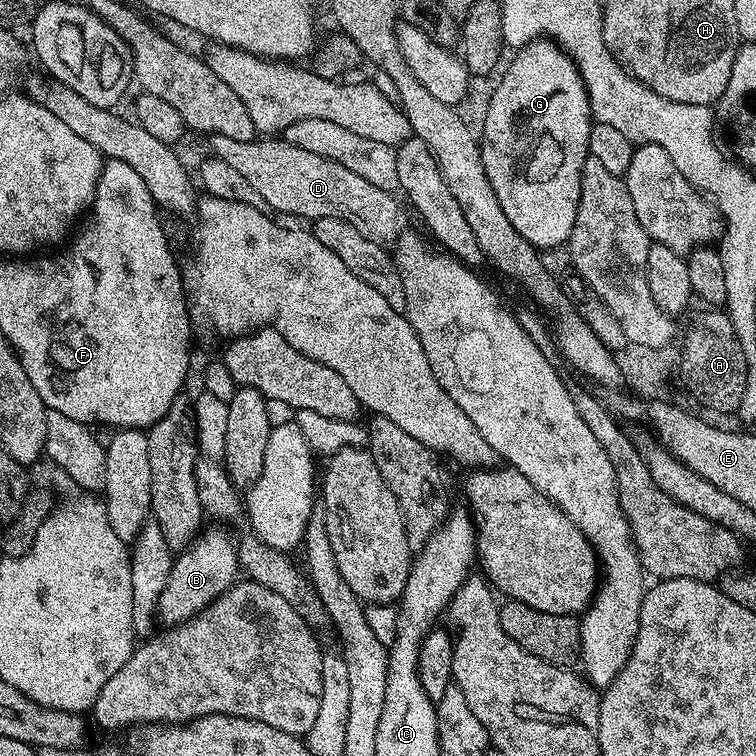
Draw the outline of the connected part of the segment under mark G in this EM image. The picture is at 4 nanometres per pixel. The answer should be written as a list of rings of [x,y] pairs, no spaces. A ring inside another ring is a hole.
[[[547,38],[532,40],[524,47],[515,49],[513,56],[516,57],[509,62],[504,77],[497,82],[496,89],[493,90],[492,97],[488,100],[488,109],[484,112],[484,136],[482,132],[482,139],[479,141],[482,166],[486,170],[486,178],[490,182],[490,186],[498,198],[498,206],[502,206],[502,214],[506,214],[506,218],[510,218],[510,226],[514,226],[514,230],[518,230],[518,234],[522,234],[522,238],[526,238],[526,242],[530,242],[538,250],[556,248],[559,244],[561,247],[567,245],[568,235],[574,226],[574,218],[578,214],[582,166],[589,157],[588,143],[590,142],[590,130],[594,121],[588,105],[588,89],[585,88],[584,80],[580,76],[580,71],[576,69],[572,57],[554,40]]]

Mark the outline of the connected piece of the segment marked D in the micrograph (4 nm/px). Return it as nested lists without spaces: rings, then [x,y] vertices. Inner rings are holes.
[[[213,135],[211,140],[211,155],[222,162],[230,162],[230,166],[234,166],[234,170],[238,170],[246,182],[250,182],[250,186],[254,186],[254,190],[266,198],[273,213],[305,216],[308,222],[318,218],[342,218],[342,222],[350,222],[350,226],[354,226],[358,234],[370,238],[370,242],[385,246],[392,246],[404,232],[404,223],[410,212],[401,197],[378,190],[378,186],[366,182],[362,174],[346,170],[342,162],[322,158],[322,154],[310,154],[310,150],[302,150],[302,146],[290,146],[290,142],[282,138],[238,142],[238,138]]]

